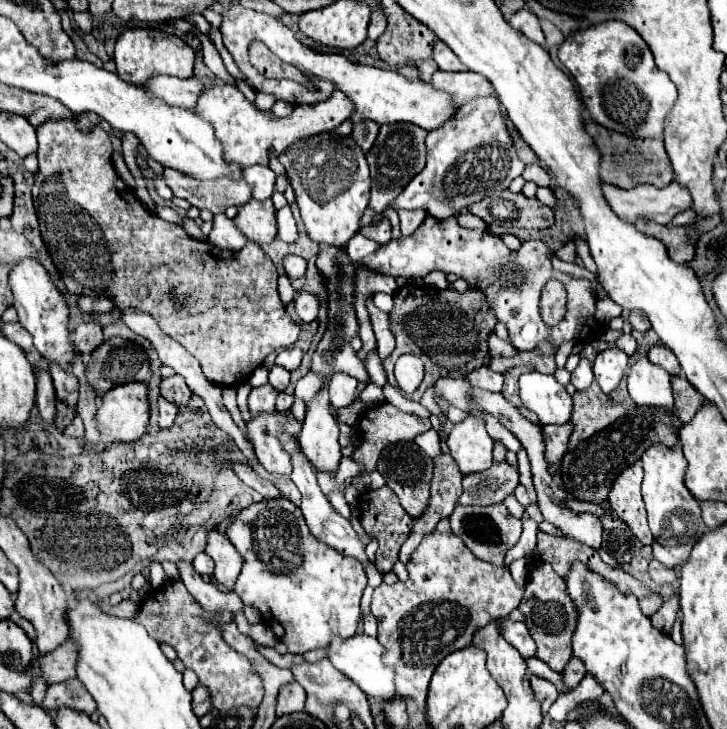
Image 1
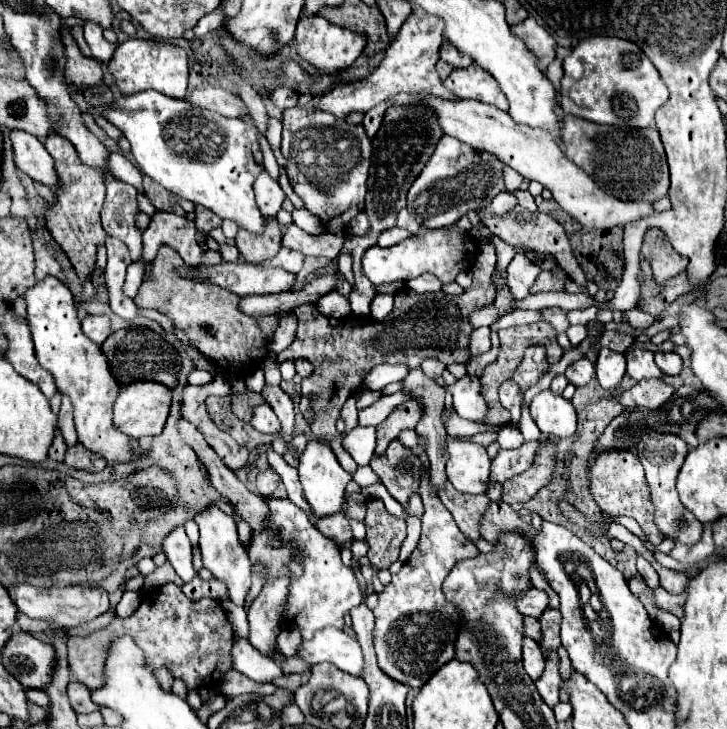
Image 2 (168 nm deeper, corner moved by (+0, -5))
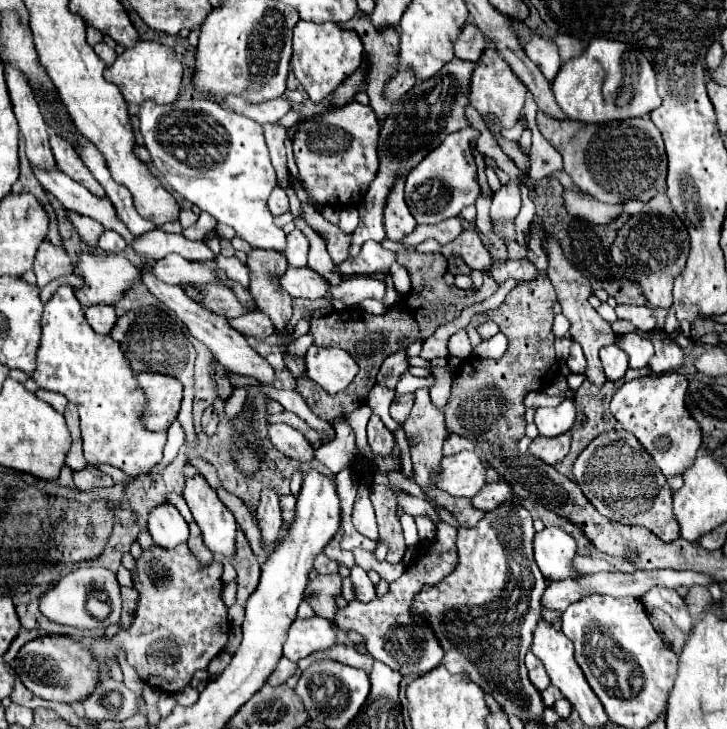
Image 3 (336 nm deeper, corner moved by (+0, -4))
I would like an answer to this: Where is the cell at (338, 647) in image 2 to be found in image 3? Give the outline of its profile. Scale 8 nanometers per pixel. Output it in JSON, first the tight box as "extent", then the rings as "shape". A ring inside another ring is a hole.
{"extent":[283,617,335,661],"shape":[[[323,617],[295,619],[287,631],[283,655],[291,661],[299,661],[315,651],[325,651],[335,645],[335,629]]]}

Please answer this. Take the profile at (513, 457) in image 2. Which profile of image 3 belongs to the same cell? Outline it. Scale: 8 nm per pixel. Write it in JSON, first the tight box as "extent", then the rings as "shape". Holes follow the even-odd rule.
{"extent":[529,433,571,465],"shape":[[[571,433],[551,437],[551,439],[539,435],[539,437],[533,439],[533,443],[529,447],[529,453],[537,455],[537,459],[541,459],[549,465],[555,465],[561,459],[565,459],[565,455],[569,453],[569,447],[571,447]]]}

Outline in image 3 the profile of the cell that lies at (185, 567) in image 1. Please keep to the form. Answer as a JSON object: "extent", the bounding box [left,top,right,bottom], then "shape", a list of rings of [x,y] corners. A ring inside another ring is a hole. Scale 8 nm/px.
{"extent":[147,503,189,549],"shape":[[[171,503],[157,505],[149,513],[147,527],[149,527],[149,533],[151,533],[153,541],[159,547],[165,547],[165,549],[173,549],[179,543],[189,539],[187,521],[181,517],[181,513]]]}

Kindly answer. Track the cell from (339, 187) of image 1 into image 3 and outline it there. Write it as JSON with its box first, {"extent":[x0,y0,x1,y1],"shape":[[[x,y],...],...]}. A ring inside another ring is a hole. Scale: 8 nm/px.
{"extent":[293,101,379,207],"shape":[[[353,101],[347,107],[315,115],[297,127],[299,131],[293,135],[293,153],[299,173],[307,185],[307,193],[317,203],[331,207],[353,205],[357,199],[361,203],[379,167],[379,121],[373,115],[373,109]]]}

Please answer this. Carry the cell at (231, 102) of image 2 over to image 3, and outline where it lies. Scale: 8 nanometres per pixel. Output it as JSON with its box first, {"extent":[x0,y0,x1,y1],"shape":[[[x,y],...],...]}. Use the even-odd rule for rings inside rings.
{"extent":[221,97,293,125],"shape":[[[229,97],[221,103],[223,107],[229,107],[231,111],[237,111],[245,117],[251,117],[255,119],[257,123],[265,125],[265,123],[275,123],[277,119],[281,119],[293,105],[279,97],[279,99],[273,99],[273,101],[265,101],[265,103],[259,103],[259,105],[251,105],[251,103],[245,103],[245,99],[235,99],[235,97]]]}

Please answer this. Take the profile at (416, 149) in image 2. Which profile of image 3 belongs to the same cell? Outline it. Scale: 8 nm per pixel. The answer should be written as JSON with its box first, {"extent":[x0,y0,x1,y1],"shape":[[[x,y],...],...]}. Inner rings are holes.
{"extent":[351,57,477,257],"shape":[[[455,57],[437,75],[433,75],[427,81],[419,81],[411,91],[407,91],[401,99],[397,99],[391,115],[381,123],[381,135],[379,135],[381,167],[359,207],[361,219],[357,229],[353,231],[351,257],[355,257],[361,251],[361,245],[367,239],[373,239],[379,243],[385,239],[381,211],[385,207],[389,187],[393,187],[393,179],[397,177],[397,173],[405,171],[407,175],[413,165],[417,165],[431,149],[435,149],[445,139],[445,135],[469,127],[465,107],[469,105],[469,85],[471,85],[471,73],[475,67],[477,63]]]}

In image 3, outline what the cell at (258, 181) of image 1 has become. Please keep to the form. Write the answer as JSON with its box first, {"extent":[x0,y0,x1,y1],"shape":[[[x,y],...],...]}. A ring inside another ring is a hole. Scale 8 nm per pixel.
{"extent":[269,187,289,215],"shape":[[[275,187],[273,193],[269,195],[269,211],[271,211],[273,215],[281,215],[281,213],[287,213],[287,211],[289,211],[287,193],[285,193],[281,187]]]}

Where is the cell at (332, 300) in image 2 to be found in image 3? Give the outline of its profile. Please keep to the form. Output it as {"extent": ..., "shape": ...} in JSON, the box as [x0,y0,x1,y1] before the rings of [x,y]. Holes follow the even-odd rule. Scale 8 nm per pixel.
{"extent":[331,277,387,307],"shape":[[[351,277],[345,279],[339,287],[331,287],[333,297],[345,301],[349,307],[355,303],[361,303],[363,299],[385,299],[387,293],[387,283],[381,279],[373,279],[373,277]]]}

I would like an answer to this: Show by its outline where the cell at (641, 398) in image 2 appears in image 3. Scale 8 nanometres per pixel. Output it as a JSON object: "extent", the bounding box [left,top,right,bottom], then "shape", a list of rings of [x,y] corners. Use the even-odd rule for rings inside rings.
{"extent":[611,373,701,489],"shape":[[[663,373],[661,377],[639,377],[627,381],[611,401],[611,413],[625,431],[631,431],[653,455],[657,467],[669,479],[671,489],[683,485],[683,471],[693,465],[701,449],[701,427],[685,407],[689,381],[681,373]]]}

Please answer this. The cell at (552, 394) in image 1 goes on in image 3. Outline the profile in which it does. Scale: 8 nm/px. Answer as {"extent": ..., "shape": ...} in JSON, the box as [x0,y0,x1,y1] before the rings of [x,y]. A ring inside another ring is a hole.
{"extent":[535,399,575,437],"shape":[[[571,399],[563,401],[559,407],[541,407],[535,413],[535,423],[539,435],[543,437],[557,437],[567,433],[575,421],[575,405]]]}

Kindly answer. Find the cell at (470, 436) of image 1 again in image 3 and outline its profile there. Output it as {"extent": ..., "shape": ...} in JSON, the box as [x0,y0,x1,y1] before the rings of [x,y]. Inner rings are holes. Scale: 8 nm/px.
{"extent":[431,451,485,497],"shape":[[[461,451],[457,455],[443,457],[439,469],[441,473],[431,481],[453,497],[473,497],[485,485],[485,465],[477,451]]]}

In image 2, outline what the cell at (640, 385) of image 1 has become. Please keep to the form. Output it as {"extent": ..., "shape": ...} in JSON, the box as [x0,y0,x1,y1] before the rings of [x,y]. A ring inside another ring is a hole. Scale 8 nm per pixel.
{"extent":[627,348,665,380],"shape":[[[635,348],[627,354],[627,374],[635,380],[663,380],[665,374],[653,362],[653,352]]]}

